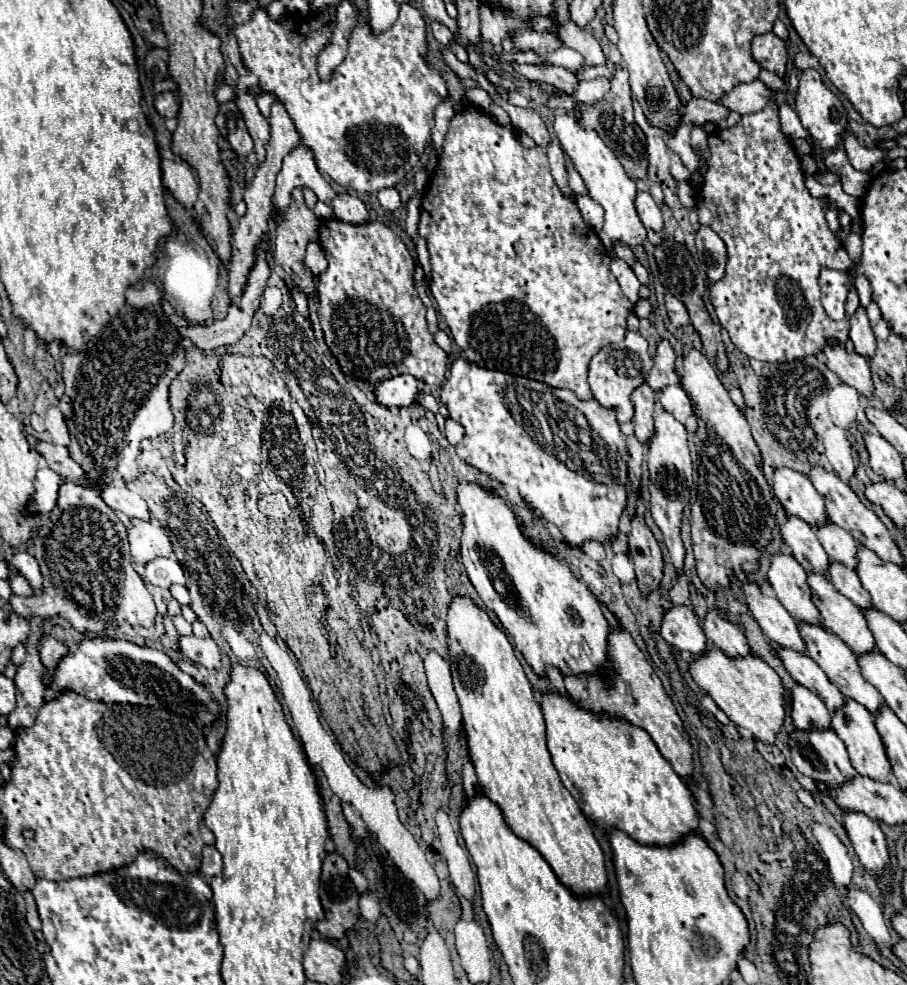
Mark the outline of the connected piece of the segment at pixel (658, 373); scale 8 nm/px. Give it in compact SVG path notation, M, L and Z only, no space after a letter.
M660 340L654 356L654 366L648 374L648 384L652 390L662 390L670 384L680 384L678 374L674 372L674 350L668 340Z

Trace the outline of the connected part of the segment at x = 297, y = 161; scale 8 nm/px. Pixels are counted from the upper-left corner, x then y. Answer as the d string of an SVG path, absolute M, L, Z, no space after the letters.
M296 146L282 164L282 170L276 180L276 192L274 192L274 210L280 214L280 210L288 210L288 202L292 202L292 188L296 186L308 186L316 192L316 196L330 204L336 192L330 188L330 184L320 176L314 156L310 150Z

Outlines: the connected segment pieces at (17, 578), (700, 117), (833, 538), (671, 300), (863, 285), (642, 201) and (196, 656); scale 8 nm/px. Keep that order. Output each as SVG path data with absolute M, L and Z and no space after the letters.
M16 572L16 574L12 574L10 576L10 588L12 588L12 592L14 594L18 594L18 596L36 596L36 592L34 592L34 588L30 586L30 582L26 580L26 576L24 574L20 574L20 572Z
M692 96L686 106L680 106L680 124L706 124L706 122L720 122L728 116L728 108L718 106L706 98Z
M826 522L822 526L816 524L816 526L812 526L812 530L818 536L818 540L824 546L830 560L840 562L848 568L856 568L856 564L858 564L858 560L856 560L858 542L852 538L852 534L848 534L844 528L836 526L834 522Z
M670 292L664 296L664 300L666 300L666 310L668 310L668 316L670 316L670 320L672 320L672 324L674 326L684 326L684 324L688 324L690 320L688 320L688 312L686 312L686 306L676 298L676 296L672 296Z
M862 274L856 276L856 290L860 296L860 304L868 306L872 302L872 288L870 288L870 282L866 276L862 276Z
M638 190L638 194L636 194L636 212L638 212L638 216L640 216L640 220L646 228L652 228L654 232L664 230L660 208L656 206L656 202L652 200L652 196L648 192Z
M178 636L178 650L190 662L204 666L206 670L220 668L220 650L212 638L196 638L196 636Z

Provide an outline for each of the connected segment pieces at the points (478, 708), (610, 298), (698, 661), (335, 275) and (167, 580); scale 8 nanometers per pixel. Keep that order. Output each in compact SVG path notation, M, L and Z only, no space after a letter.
M464 594L452 596L448 608L448 648L450 648L450 668L454 678L454 690L460 700L464 734L468 742L468 754L478 774L478 784L490 800L494 800L510 830L532 844L552 866L558 880L580 896L602 894L606 890L606 868L604 854L592 834L592 826L582 814L578 802L560 782L560 776L552 764L550 752L546 748L546 726L540 712L540 704L532 694L532 686L518 662L512 644L506 634L490 620L490 616Z
M466 106L462 112L450 122L450 130L446 134L446 140L442 144L442 154L438 168L432 172L430 182L422 194L422 204L420 204L420 224L418 224L418 234L426 240L426 248L430 254L430 264L432 264L432 296L438 302L438 310L444 316L454 340L462 350L466 352L466 358L492 370L502 370L510 372L516 376L532 378L538 382L544 382L554 388L568 388L574 390L574 394L580 400L590 400L592 392L588 386L588 362L590 358L606 344L620 342L626 334L626 316L632 312L630 300L622 294L618 280L610 272L610 256L600 242L598 234L592 230L590 224L580 214L578 202L574 194L564 194L550 172L548 156L544 146L534 146L534 148L524 148L518 140L518 134L514 128L504 128L486 114L484 110L476 106Z
M708 648L690 662L690 674L736 726L748 730L756 740L766 744L774 742L784 720L784 688L778 674L760 656L730 658L718 648Z
M338 218L322 220L320 224L320 244L328 260L328 270L320 274L318 280L318 316L324 330L324 338L332 354L338 358L342 370L352 372L370 382L380 382L400 374L412 374L426 384L442 384L446 374L448 356L434 342L428 322L426 306L420 300L414 286L414 272L418 260L408 252L400 236L386 224L366 222L366 224L348 224Z
M154 558L152 562L148 562L146 580L160 588L170 588L170 584L174 582L178 584L186 582L182 566L178 564L178 560L170 560L170 558Z

